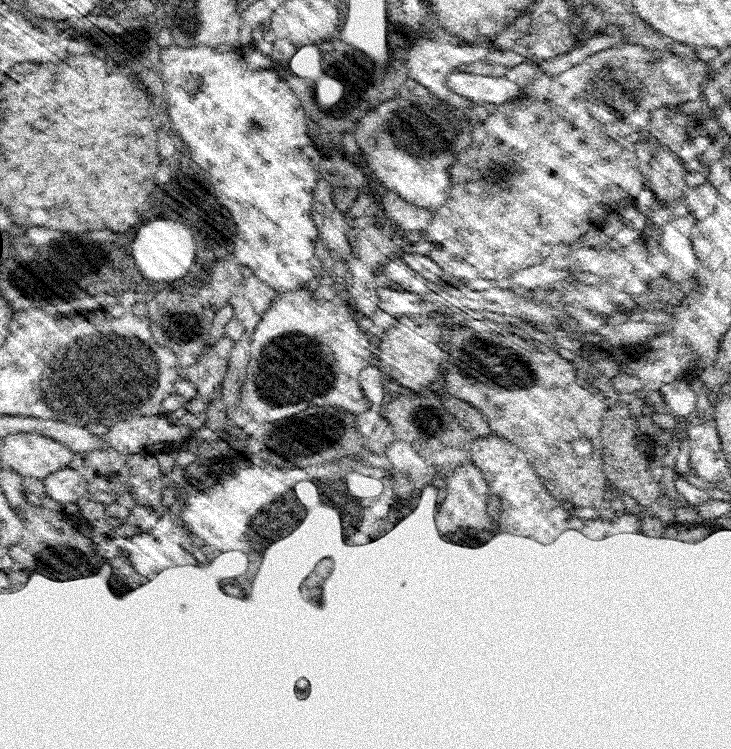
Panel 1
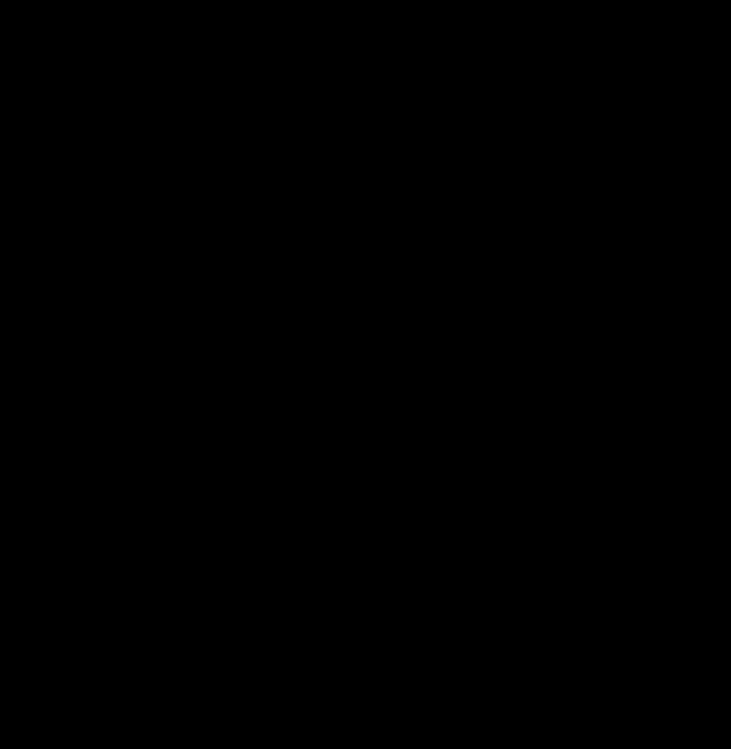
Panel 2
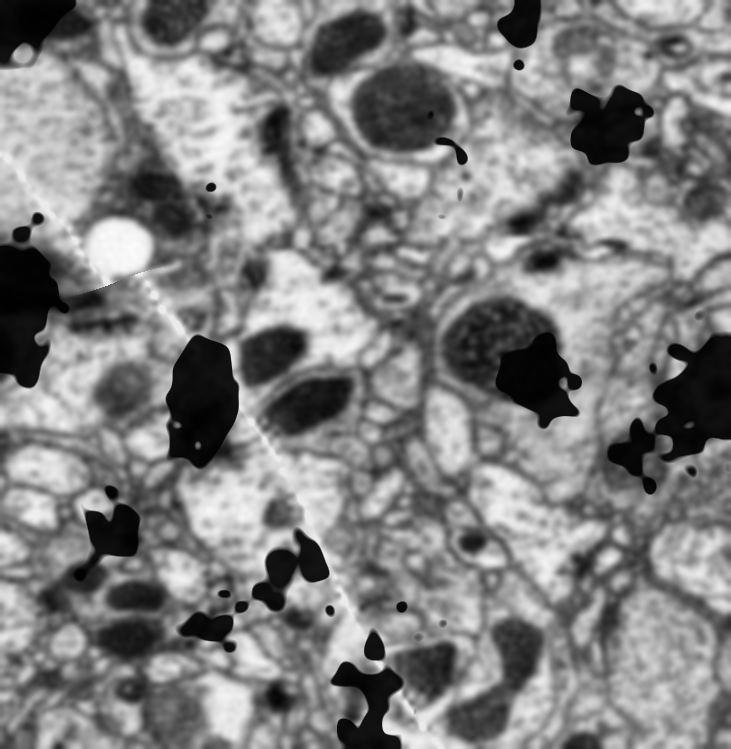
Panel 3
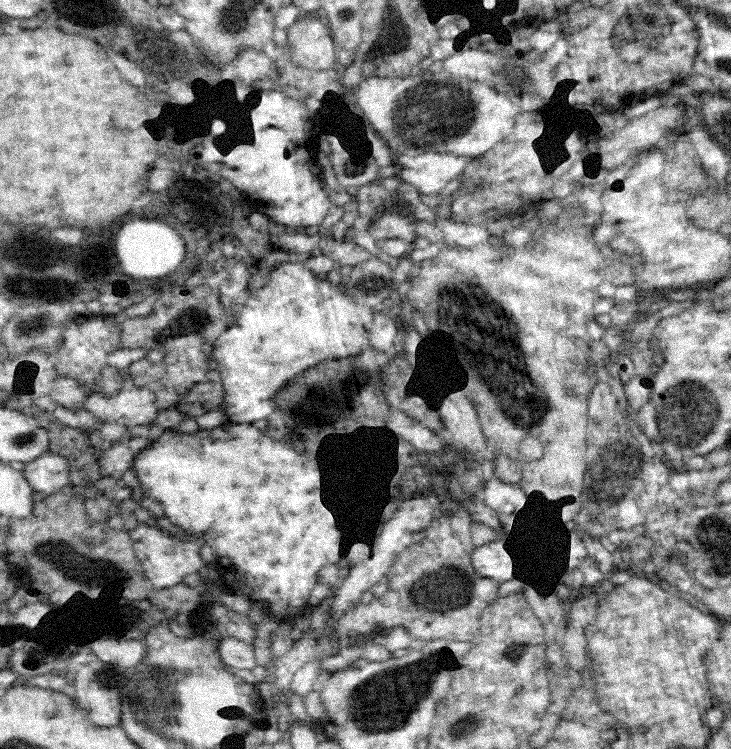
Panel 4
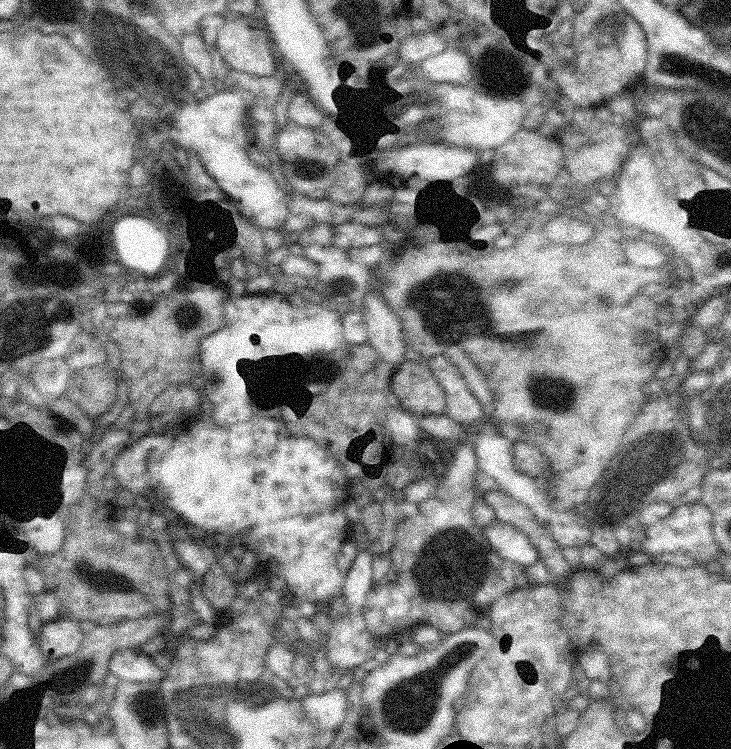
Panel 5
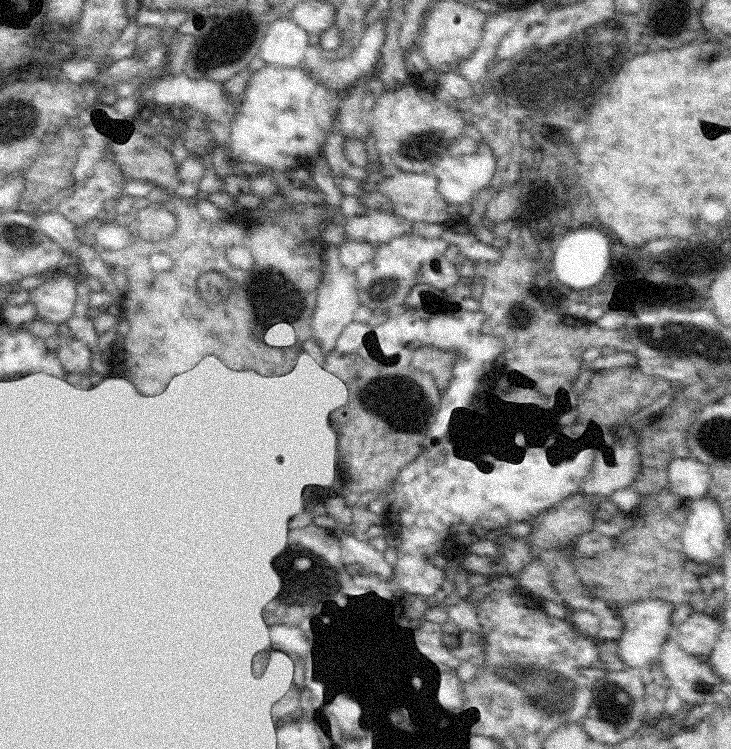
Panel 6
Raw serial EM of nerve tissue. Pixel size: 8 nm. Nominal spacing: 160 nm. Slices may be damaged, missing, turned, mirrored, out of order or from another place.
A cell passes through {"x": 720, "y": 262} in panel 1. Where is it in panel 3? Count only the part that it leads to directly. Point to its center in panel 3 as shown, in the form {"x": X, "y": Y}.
{"x": 723, "y": 273}

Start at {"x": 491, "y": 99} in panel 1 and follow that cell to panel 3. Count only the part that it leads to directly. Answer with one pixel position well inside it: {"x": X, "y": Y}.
{"x": 490, "y": 71}

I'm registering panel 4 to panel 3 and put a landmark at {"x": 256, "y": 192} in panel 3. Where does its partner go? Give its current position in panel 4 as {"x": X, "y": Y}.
{"x": 294, "y": 196}

